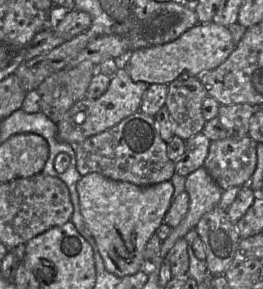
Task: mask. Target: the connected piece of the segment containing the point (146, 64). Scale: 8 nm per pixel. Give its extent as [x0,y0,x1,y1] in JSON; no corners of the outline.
[125,21,236,84]

